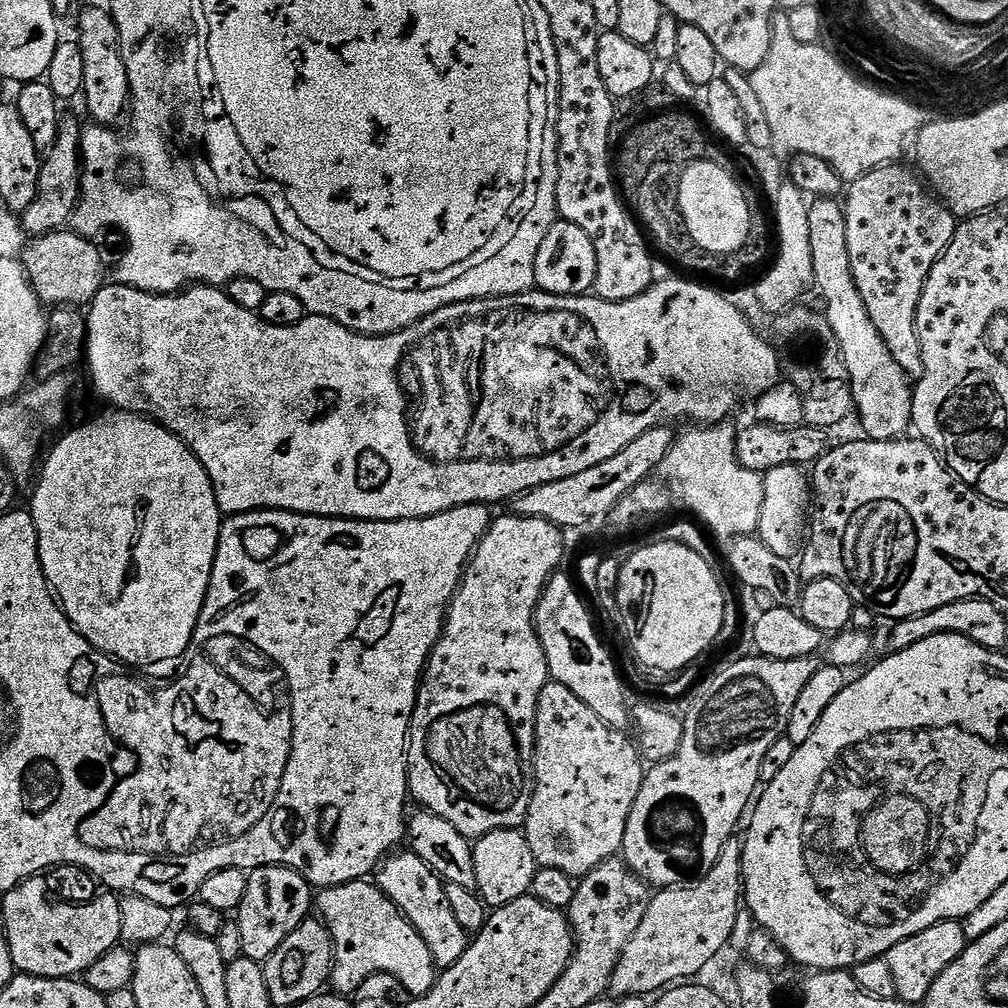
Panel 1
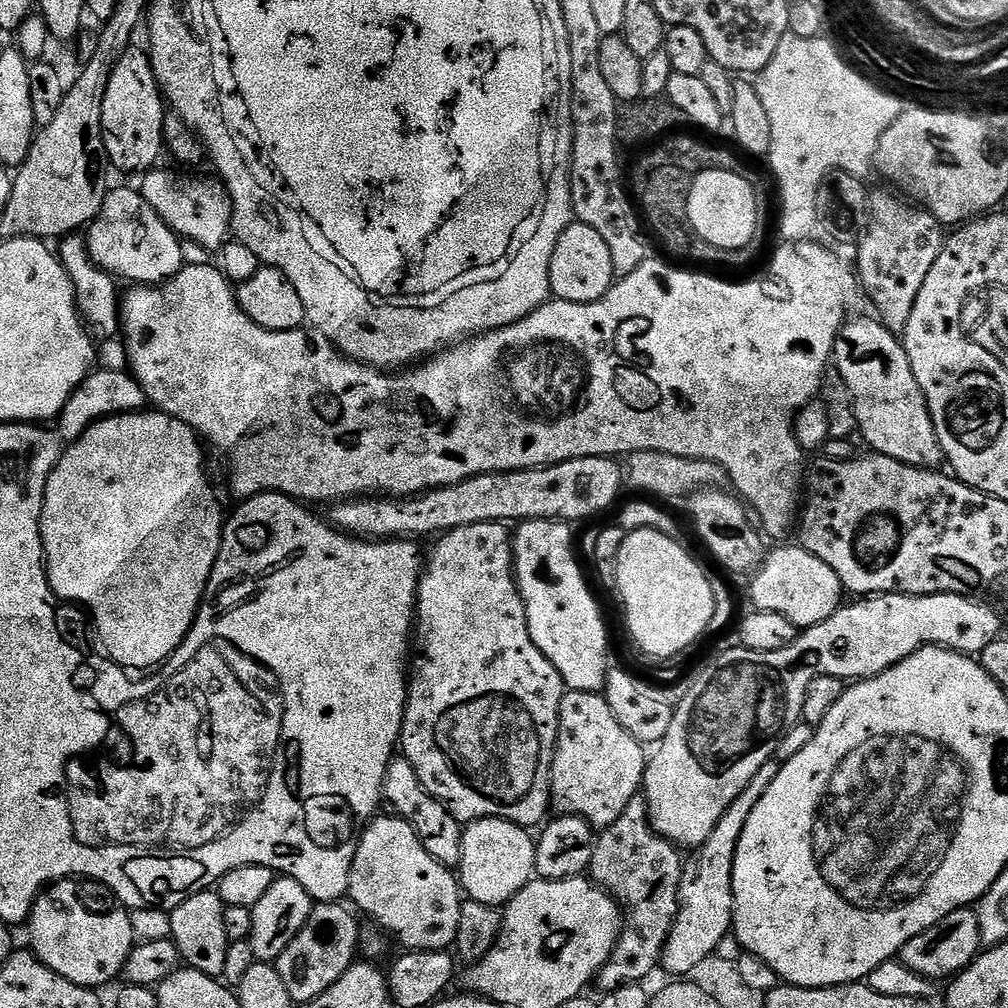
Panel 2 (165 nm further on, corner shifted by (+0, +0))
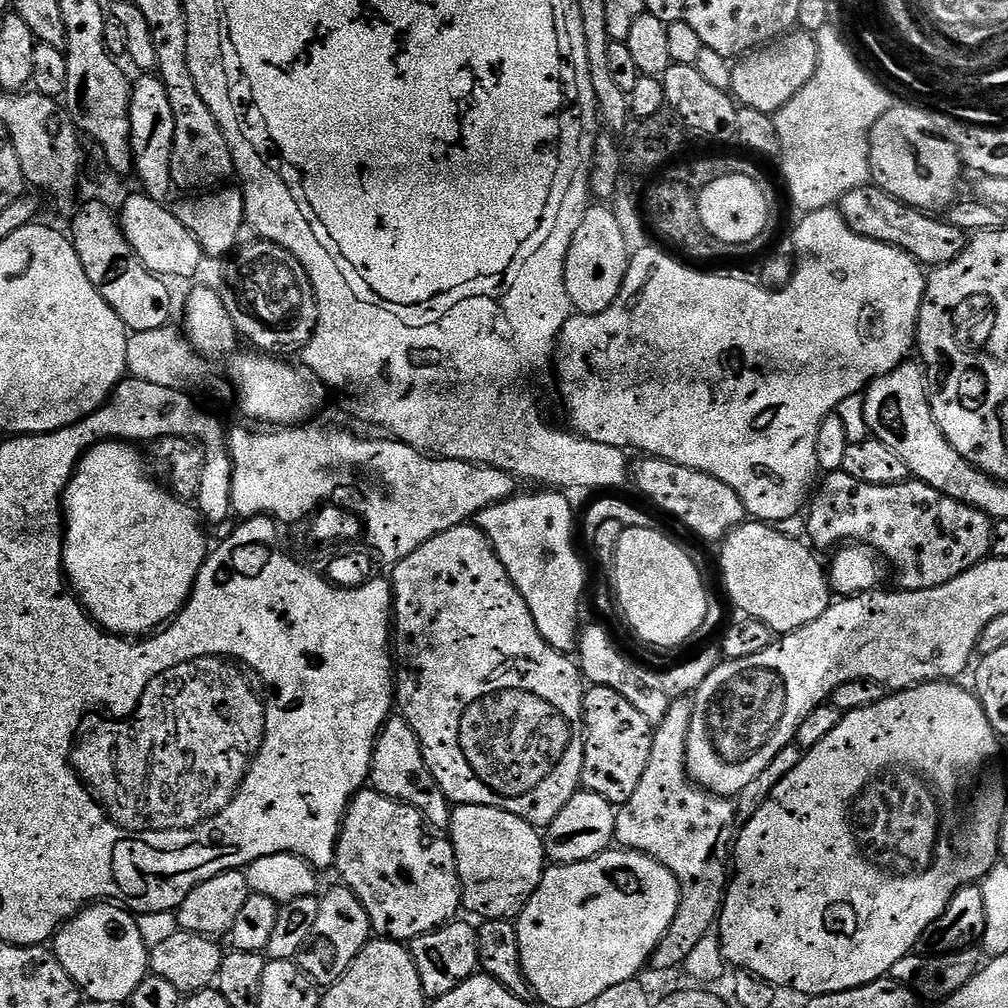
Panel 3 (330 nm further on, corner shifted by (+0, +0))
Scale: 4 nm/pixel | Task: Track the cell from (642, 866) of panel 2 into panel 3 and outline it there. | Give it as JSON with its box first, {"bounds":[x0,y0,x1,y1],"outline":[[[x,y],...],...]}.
{"bounds":[616,698,738,970],"outline":[[[673,698],[670,710],[666,710],[666,718],[655,725],[650,746],[650,762],[646,762],[646,770],[638,787],[625,804],[616,809],[616,838],[619,847],[628,849],[629,852],[641,852],[654,858],[674,878],[678,878],[680,887],[680,905],[674,922],[670,922],[670,930],[662,938],[662,942],[654,950],[650,964],[658,970],[669,968],[679,969],[690,958],[694,945],[706,938],[708,932],[713,931],[717,923],[720,909],[724,906],[724,894],[728,891],[730,883],[730,864],[724,859],[729,859],[730,845],[738,832],[738,808],[729,797],[714,796],[701,788],[688,774],[686,766],[686,738],[690,734],[690,718],[694,718],[694,706],[688,698]]]}

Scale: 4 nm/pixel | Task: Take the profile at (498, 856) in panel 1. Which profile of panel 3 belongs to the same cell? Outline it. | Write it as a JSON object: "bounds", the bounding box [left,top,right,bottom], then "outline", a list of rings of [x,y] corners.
{"bounds":[450,804,544,920],"outline":[[[462,804],[453,807],[450,839],[460,875],[463,907],[484,920],[515,917],[544,876],[543,835],[530,822],[506,810]]]}

